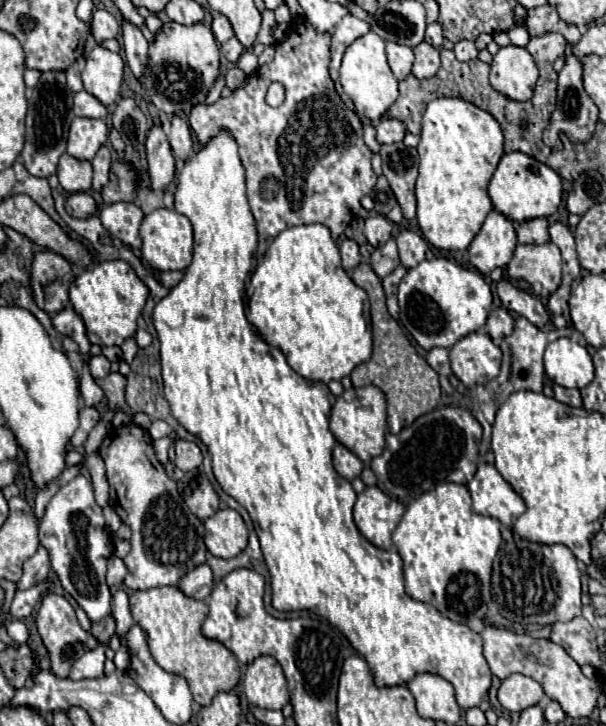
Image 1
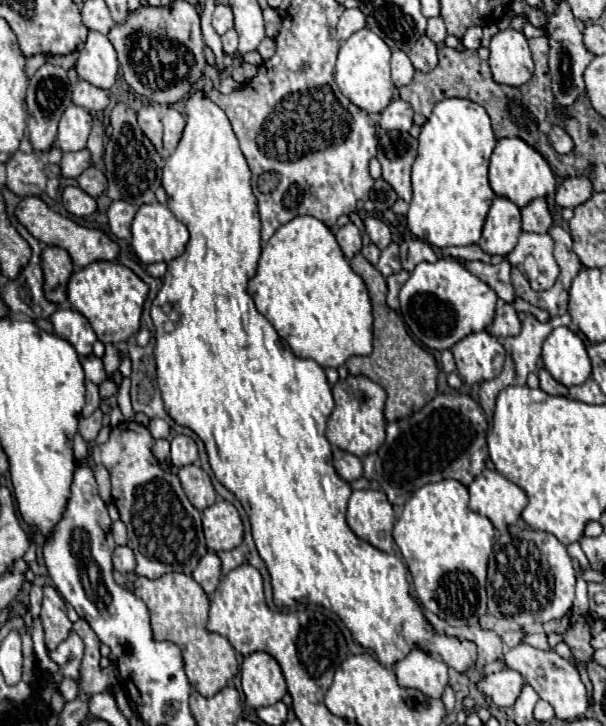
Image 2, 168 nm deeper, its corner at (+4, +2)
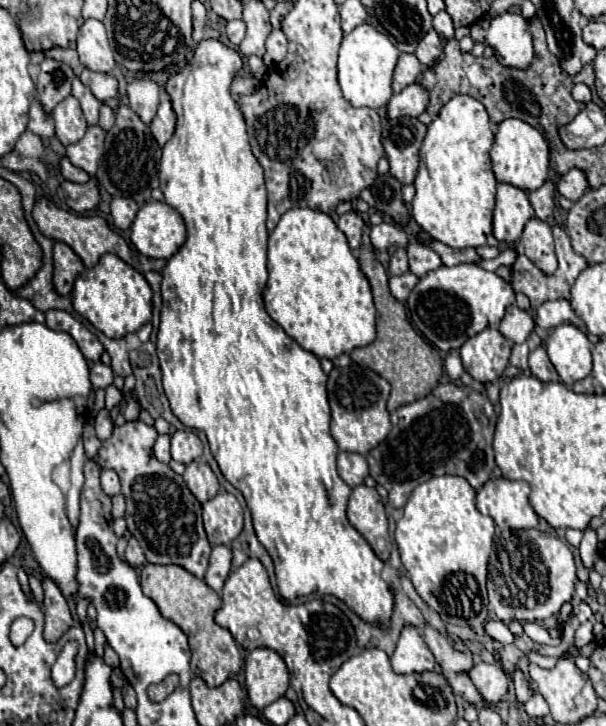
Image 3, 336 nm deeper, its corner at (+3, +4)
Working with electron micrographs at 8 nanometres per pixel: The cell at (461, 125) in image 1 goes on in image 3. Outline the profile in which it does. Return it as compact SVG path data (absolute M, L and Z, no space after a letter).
M470 95L452 97L438 117L428 125L428 133L424 137L420 149L420 167L414 179L416 195L412 199L412 217L432 239L438 239L450 247L466 249L486 245L486 237L492 233L492 211L496 197L496 177L492 173L490 163L490 147L494 143L494 129L488 119L484 105Z

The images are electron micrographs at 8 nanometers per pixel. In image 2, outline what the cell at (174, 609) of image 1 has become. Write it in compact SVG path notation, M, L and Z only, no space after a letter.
M169 573L159 579L137 577L133 587L135 587L133 593L147 605L151 613L153 639L171 641L181 649L185 675L191 687L203 697L213 697L217 691L221 691L237 675L239 667L237 667L235 649L231 647L231 643L225 637L217 633L209 633L205 629L209 599L205 591L199 587L199 583L189 575Z

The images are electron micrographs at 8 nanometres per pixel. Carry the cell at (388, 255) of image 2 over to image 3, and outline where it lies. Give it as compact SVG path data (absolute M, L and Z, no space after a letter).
M398 249L398 251L390 257L390 275L404 275L406 271L408 271L406 249Z

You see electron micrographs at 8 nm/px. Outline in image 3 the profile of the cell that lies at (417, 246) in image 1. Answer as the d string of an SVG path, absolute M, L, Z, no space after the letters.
M410 243L408 245L408 257L410 257L410 271L418 277L424 277L428 271L438 269L442 265L440 257L422 243Z

